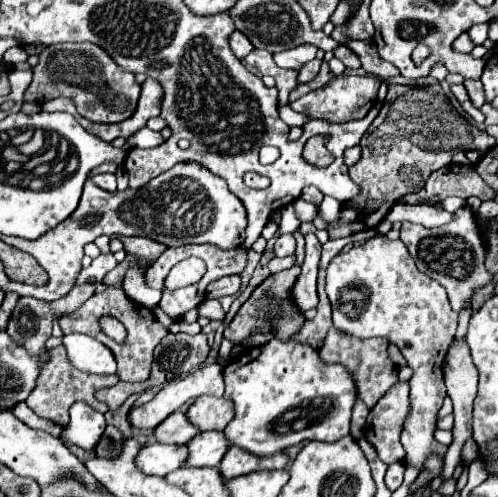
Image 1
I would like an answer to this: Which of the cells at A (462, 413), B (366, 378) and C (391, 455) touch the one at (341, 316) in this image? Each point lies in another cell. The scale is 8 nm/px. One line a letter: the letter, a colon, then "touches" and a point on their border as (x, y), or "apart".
A: touches (442, 368)
B: touches (360, 337)
C: touches (404, 422)

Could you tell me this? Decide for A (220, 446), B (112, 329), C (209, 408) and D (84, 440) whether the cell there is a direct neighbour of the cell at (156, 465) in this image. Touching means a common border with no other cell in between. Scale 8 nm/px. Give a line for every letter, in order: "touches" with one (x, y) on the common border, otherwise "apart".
A: touches (187, 454)
B: apart
C: apart
D: apart

